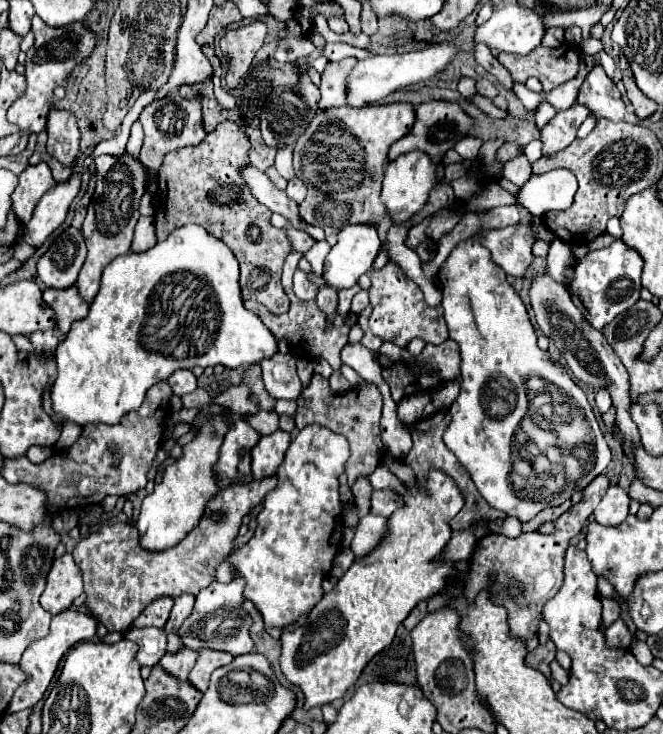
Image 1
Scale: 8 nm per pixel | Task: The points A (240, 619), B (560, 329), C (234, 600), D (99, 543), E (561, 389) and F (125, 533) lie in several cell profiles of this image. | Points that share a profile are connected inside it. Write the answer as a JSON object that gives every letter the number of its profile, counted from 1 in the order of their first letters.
{"A":1,"B":2,"C":1,"D":3,"E":4,"F":3}

